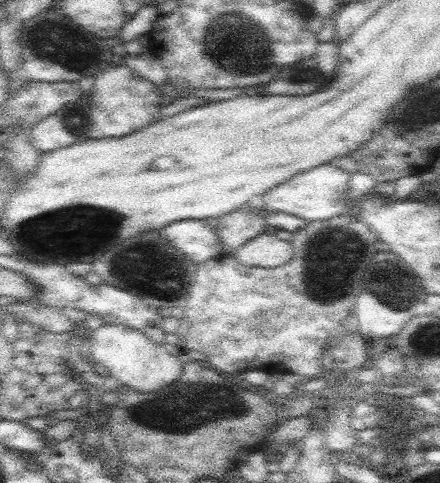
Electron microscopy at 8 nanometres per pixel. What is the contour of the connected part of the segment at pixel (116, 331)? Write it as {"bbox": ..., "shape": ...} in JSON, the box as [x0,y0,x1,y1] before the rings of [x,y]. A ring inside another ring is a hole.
{"bbox":[89,323,184,393],"shape":[[[119,323],[102,325],[89,336],[91,340],[91,357],[99,369],[107,372],[121,382],[122,386],[139,393],[162,391],[179,379],[184,363],[178,356],[155,342],[150,335],[139,329],[125,327]]]}

